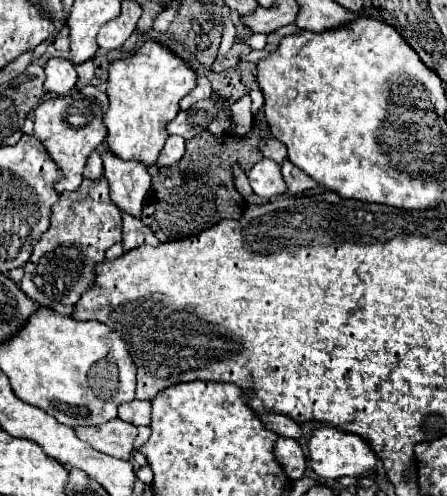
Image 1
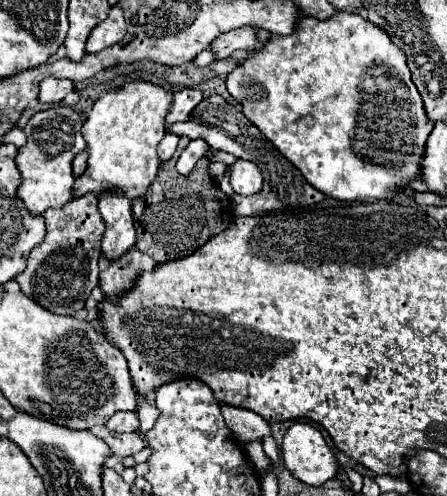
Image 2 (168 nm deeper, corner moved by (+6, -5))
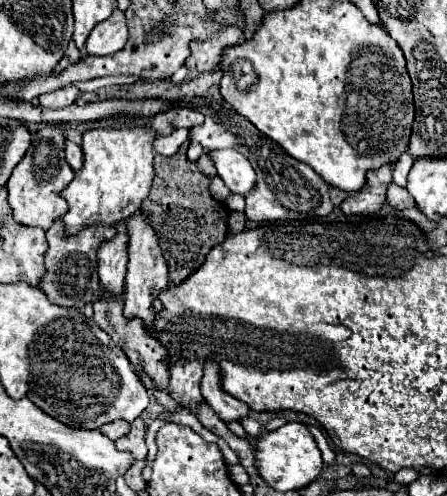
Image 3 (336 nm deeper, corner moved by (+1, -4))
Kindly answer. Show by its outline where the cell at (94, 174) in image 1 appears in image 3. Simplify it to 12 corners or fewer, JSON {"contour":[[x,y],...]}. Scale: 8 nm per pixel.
{"contour":[[65,142],[65,160],[77,172],[83,166],[81,146]]}

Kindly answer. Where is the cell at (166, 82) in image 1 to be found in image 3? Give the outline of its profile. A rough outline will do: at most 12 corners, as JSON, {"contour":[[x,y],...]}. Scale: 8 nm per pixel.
{"contour":[[147,128],[87,130],[65,236],[115,226],[153,182]]}

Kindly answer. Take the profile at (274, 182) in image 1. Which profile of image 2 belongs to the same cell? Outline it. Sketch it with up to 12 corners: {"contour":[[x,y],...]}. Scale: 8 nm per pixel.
{"contour":[[238,159],[230,185],[238,195],[262,191],[264,177],[252,161]]}

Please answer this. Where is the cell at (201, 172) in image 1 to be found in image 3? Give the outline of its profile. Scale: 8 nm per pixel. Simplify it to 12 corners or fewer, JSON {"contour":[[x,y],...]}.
{"contour":[[155,156],[141,206],[173,286],[225,240],[229,208],[187,160]]}

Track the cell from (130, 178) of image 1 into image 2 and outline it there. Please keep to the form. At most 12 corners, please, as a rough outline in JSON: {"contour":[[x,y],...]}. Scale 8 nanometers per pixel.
{"contour":[[120,191],[98,199],[106,221],[102,253],[110,259],[134,245],[132,201]]}

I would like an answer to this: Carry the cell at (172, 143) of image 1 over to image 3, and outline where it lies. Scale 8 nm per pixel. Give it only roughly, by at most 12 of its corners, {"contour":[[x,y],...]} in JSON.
{"contour":[[175,130],[159,136],[153,148],[163,156],[173,156],[189,140],[189,130]]}

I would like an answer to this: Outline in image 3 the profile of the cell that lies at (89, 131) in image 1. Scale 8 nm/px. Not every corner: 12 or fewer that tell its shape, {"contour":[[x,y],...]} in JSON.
{"contour":[[57,124],[33,134],[7,182],[17,224],[65,214],[59,192],[75,172]]}

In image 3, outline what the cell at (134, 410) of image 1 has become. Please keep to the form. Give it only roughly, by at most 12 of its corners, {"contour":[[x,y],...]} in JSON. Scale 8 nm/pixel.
{"contour":[[115,420],[101,426],[107,438],[117,440],[129,432],[129,424]]}

